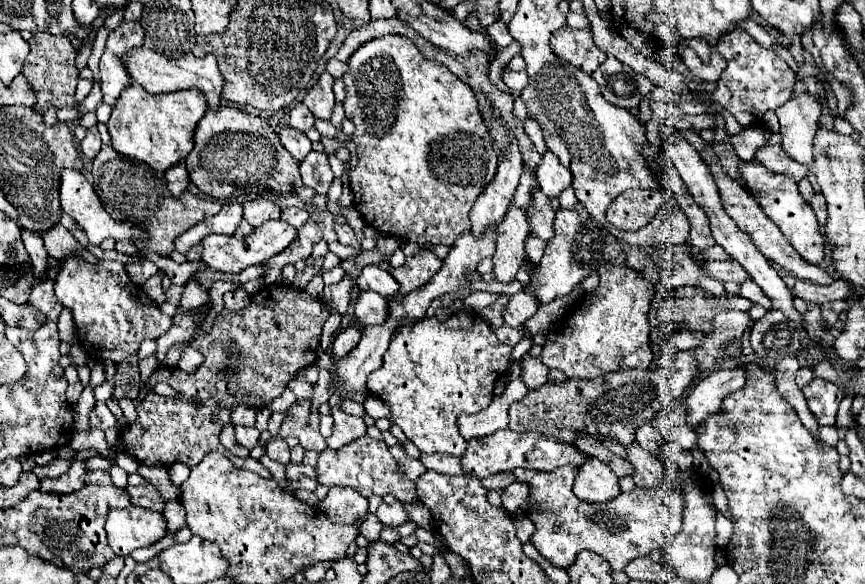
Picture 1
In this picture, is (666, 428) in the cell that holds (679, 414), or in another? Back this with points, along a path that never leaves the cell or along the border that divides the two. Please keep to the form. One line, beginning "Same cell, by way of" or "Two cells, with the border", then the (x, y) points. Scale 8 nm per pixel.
Same cell, by way of (672, 421)

